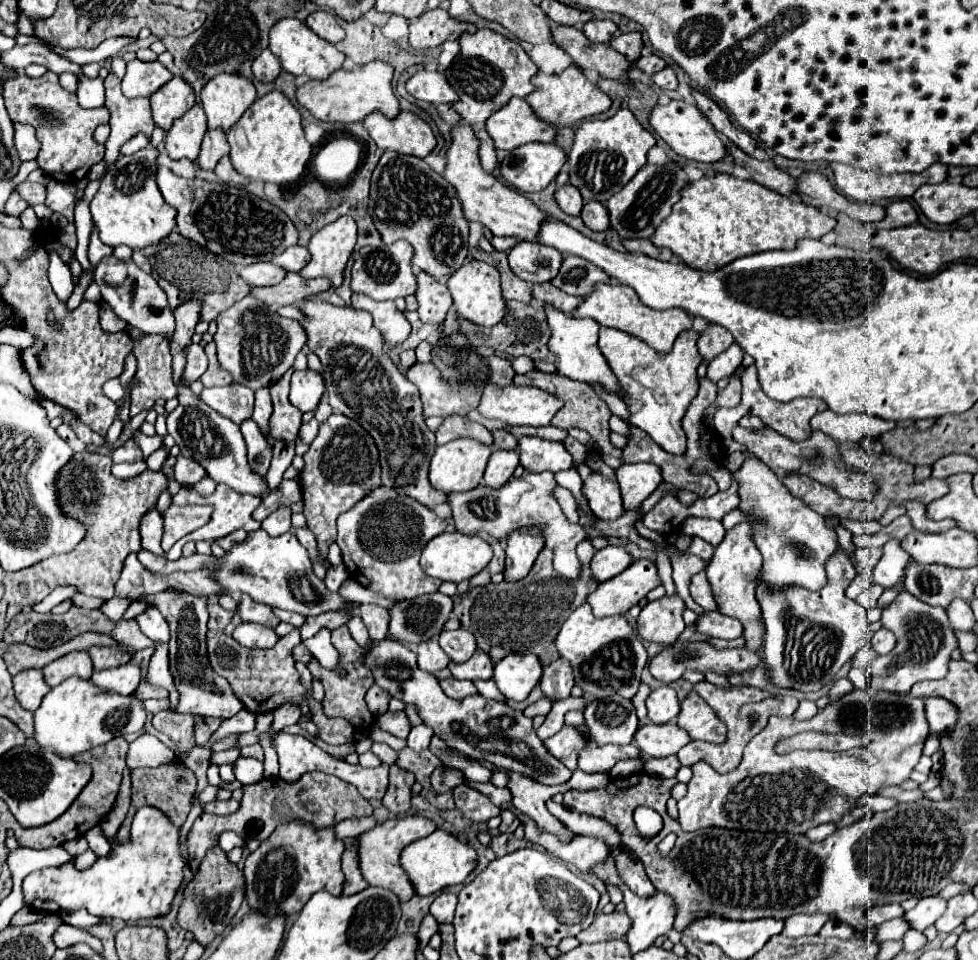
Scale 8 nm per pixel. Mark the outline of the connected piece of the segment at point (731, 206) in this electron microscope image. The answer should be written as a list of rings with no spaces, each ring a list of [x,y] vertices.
[[[720,173],[716,177],[702,177],[682,191],[682,199],[660,223],[652,243],[656,247],[668,247],[692,269],[716,271],[738,257],[772,249],[794,249],[796,241],[806,237],[820,239],[832,231],[834,225],[836,219],[816,207],[792,201],[754,181],[742,181]]]

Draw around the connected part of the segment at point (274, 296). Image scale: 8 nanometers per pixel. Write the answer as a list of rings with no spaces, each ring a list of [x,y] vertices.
[[[288,273],[284,281],[272,287],[254,287],[250,295],[258,297],[266,305],[292,305],[310,295],[318,295],[332,287],[330,279],[304,279],[300,273]]]

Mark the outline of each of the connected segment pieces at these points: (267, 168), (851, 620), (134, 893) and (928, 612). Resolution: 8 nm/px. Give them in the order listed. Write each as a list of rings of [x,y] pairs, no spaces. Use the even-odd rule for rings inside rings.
[[[270,91],[264,97],[258,97],[228,131],[228,143],[234,169],[256,181],[294,183],[312,157],[312,145],[304,139],[300,113],[280,91]]]
[[[842,549],[826,563],[826,573],[828,585],[816,593],[806,589],[782,589],[782,593],[770,593],[758,579],[756,597],[760,599],[766,627],[766,677],[778,689],[796,689],[802,693],[820,691],[830,685],[838,669],[872,639],[864,607],[844,595],[856,571]],[[804,621],[808,621],[810,627],[804,629]]]
[[[140,807],[132,821],[128,841],[118,843],[108,857],[98,859],[90,869],[76,871],[74,863],[48,867],[24,877],[22,891],[28,907],[46,913],[66,913],[68,909],[86,907],[88,913],[102,919],[138,921],[162,917],[184,881],[188,859],[182,849],[180,827],[176,827],[160,809]]]
[[[902,591],[896,601],[882,611],[882,625],[890,629],[898,643],[890,655],[876,657],[868,667],[868,693],[910,693],[910,687],[924,679],[942,679],[948,669],[950,653],[958,647],[946,611],[942,607],[930,607],[910,593]]]

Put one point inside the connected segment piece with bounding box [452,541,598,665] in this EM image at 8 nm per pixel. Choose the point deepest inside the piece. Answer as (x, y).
(514, 616)

